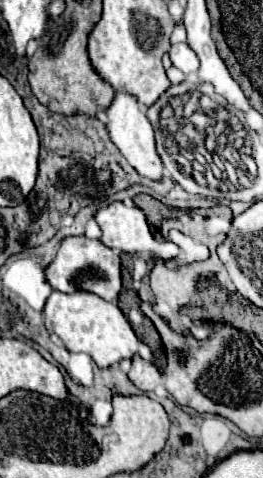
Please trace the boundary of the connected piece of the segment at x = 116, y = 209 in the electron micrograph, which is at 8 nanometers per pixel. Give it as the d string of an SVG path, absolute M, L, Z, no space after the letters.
M111 202L105 208L99 208L95 214L95 220L103 232L101 242L113 250L119 252L131 252L131 254L139 254L143 256L143 260L149 258L161 258L161 260L169 260L175 258L179 248L171 242L157 242L149 230L149 224L145 220L145 214L137 208L137 206L125 206L123 202Z

